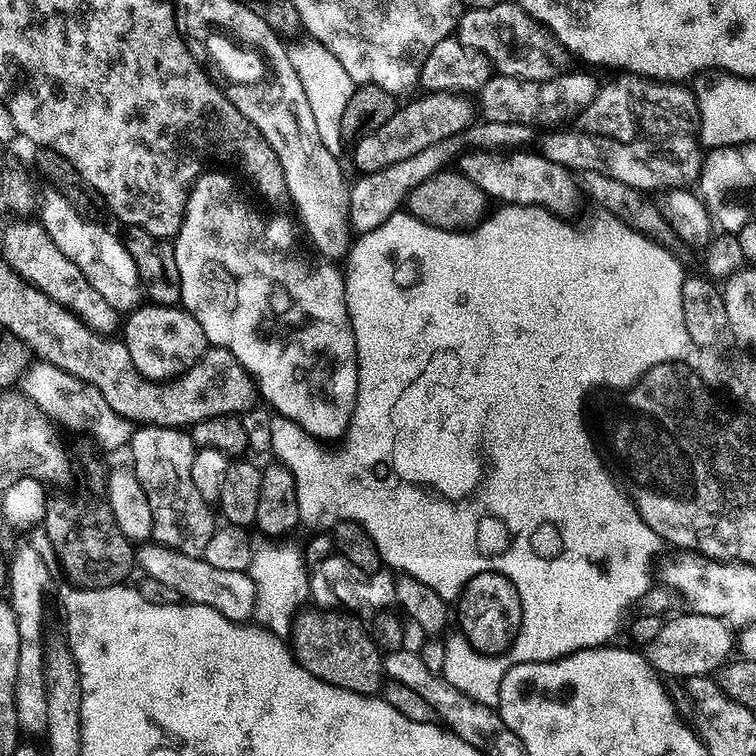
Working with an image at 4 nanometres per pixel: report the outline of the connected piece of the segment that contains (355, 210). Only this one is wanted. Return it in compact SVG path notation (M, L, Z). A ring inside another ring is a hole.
M481 119L474 122L464 132L456 136L446 138L434 146L426 146L418 150L410 158L402 158L402 162L394 162L377 172L366 172L359 177L360 181L351 185L349 196L349 216L353 231L363 234L382 226L386 218L390 218L395 212L401 211L402 205L407 201L410 190L418 186L418 182L426 182L434 174L445 171L448 164L457 159L461 154L475 150L477 152L490 152L493 150L508 150L513 146L520 146L530 132L529 125L515 124L512 122L492 122Z

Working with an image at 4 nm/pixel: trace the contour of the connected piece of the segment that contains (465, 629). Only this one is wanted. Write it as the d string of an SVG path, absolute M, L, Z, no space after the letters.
M480 572L461 590L458 597L460 604L459 631L477 648L481 654L495 655L507 652L508 647L520 629L522 606L520 595L512 580L500 572Z

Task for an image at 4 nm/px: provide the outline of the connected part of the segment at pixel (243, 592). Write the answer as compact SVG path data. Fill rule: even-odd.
M144 542L136 548L136 562L139 571L145 577L154 578L178 591L185 592L185 595L192 596L193 600L207 601L220 607L220 610L229 616L245 616L251 608L252 585L244 576L236 575L235 572L220 572L220 569L201 564L195 556L182 554L178 550L166 548L155 542Z

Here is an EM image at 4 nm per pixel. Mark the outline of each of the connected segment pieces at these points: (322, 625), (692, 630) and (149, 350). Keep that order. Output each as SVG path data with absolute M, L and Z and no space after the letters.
M297 611L292 619L292 650L299 653L312 674L339 688L354 690L363 696L379 693L385 675L382 653L372 640L372 633L355 615L347 611Z
M691 610L685 613L685 616L669 615L664 621L662 630L658 630L658 638L643 645L644 657L661 677L702 678L713 670L719 669L733 655L731 652L734 652L734 636L729 632L731 629L727 620L719 620Z
M151 302L141 303L127 313L122 339L130 350L130 358L134 358L134 366L138 366L147 380L173 380L190 370L210 347L202 326L198 326L198 318L185 312L183 307Z

